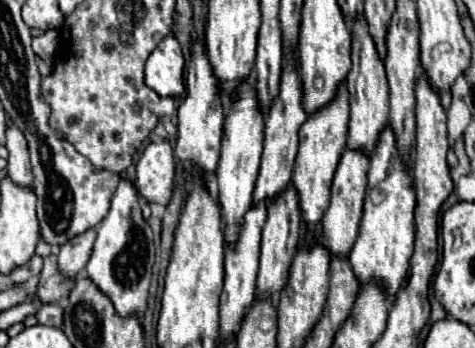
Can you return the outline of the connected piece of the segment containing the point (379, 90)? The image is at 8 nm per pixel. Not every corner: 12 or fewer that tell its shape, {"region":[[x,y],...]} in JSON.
{"region":[[353,16],[349,148],[367,154],[389,116],[389,82],[365,16]]}

